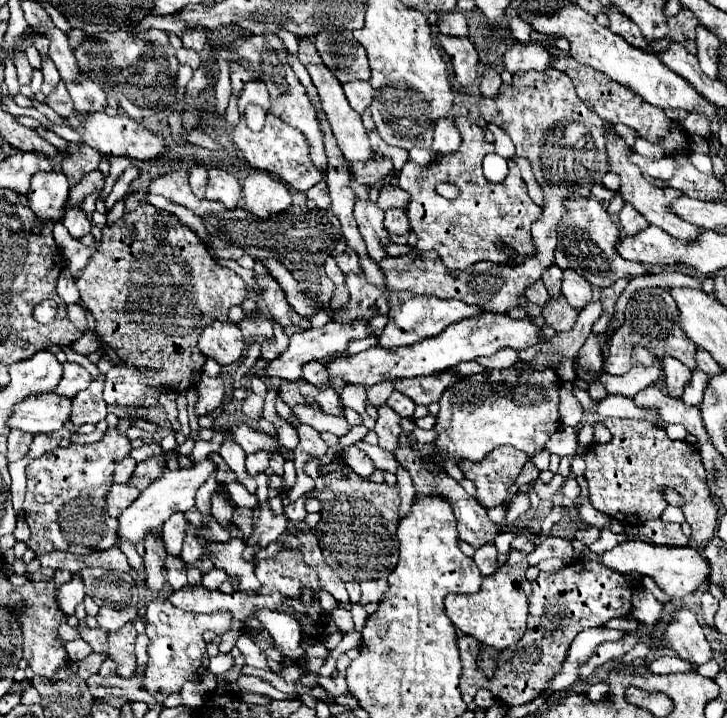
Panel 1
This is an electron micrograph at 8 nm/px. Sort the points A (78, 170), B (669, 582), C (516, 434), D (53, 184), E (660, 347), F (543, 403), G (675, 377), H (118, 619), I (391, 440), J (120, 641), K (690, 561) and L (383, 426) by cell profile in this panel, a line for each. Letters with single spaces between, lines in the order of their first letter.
A
B K
C F
D
E
G
H
I L
J

